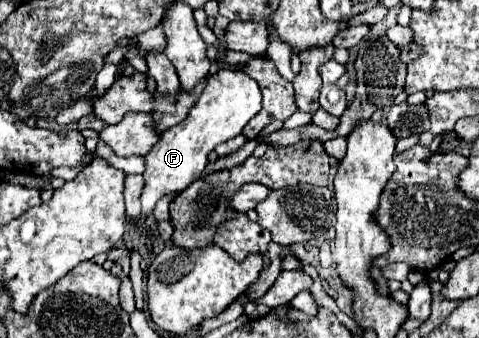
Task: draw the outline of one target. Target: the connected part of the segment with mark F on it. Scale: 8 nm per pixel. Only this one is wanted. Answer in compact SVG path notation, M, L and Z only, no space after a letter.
M217 70L213 76L207 78L207 86L203 90L203 94L199 96L197 104L191 108L189 116L179 122L177 126L161 132L159 142L153 146L153 150L145 156L145 186L143 186L143 194L141 194L141 204L143 204L143 214L151 214L157 200L163 198L165 194L173 194L173 192L181 192L185 190L193 180L197 180L201 176L201 172L207 166L207 154L221 142L227 142L231 138L235 138L237 134L241 134L241 130L245 128L245 124L261 110L261 92L257 90L257 82L247 76L245 72L235 72L235 70Z

